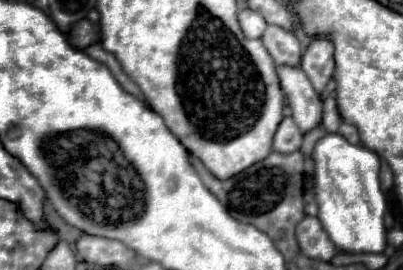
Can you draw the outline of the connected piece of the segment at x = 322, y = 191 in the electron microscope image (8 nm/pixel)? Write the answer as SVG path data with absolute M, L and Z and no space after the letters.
M324 135L316 143L312 157L316 161L314 181L316 181L316 203L320 207L318 219L324 225L336 249L342 249L344 253L382 253L386 247L386 227L382 221L386 211L386 199L378 181L380 171L378 155L364 145L350 145L340 135Z

